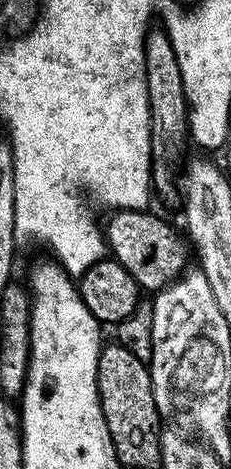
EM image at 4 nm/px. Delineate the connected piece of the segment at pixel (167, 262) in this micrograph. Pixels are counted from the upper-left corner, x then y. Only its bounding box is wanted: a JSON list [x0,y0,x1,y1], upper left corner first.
[103,209,191,290]

